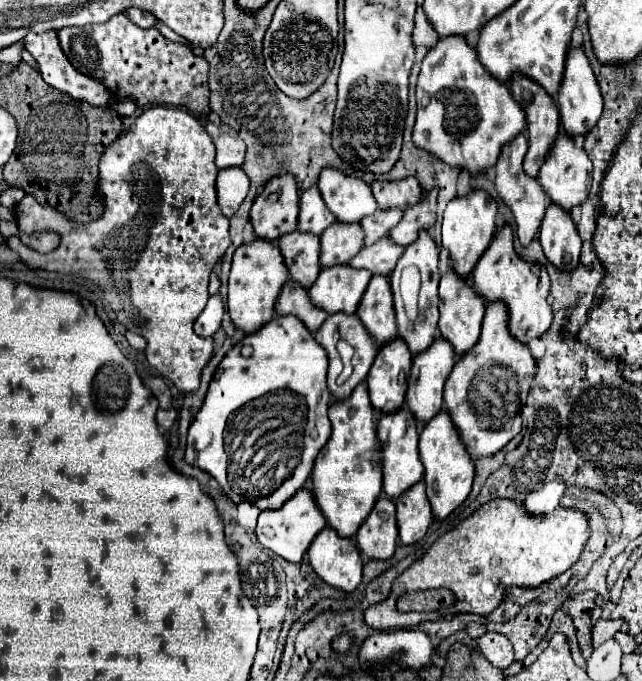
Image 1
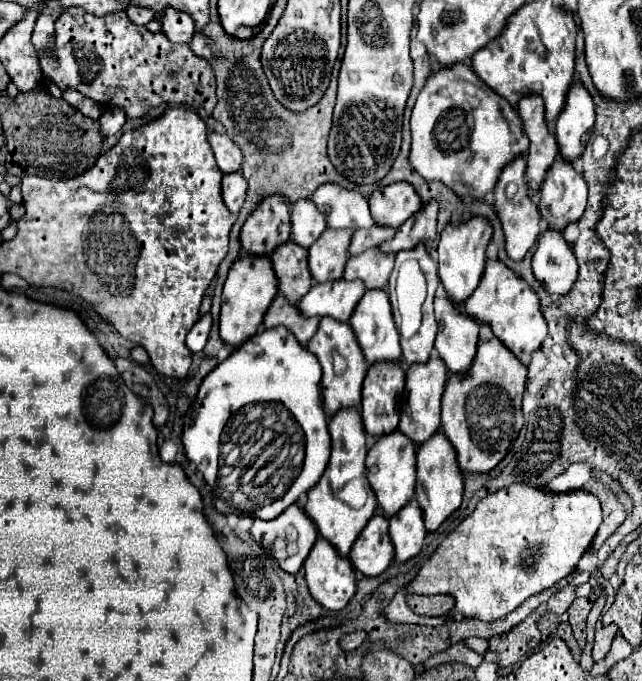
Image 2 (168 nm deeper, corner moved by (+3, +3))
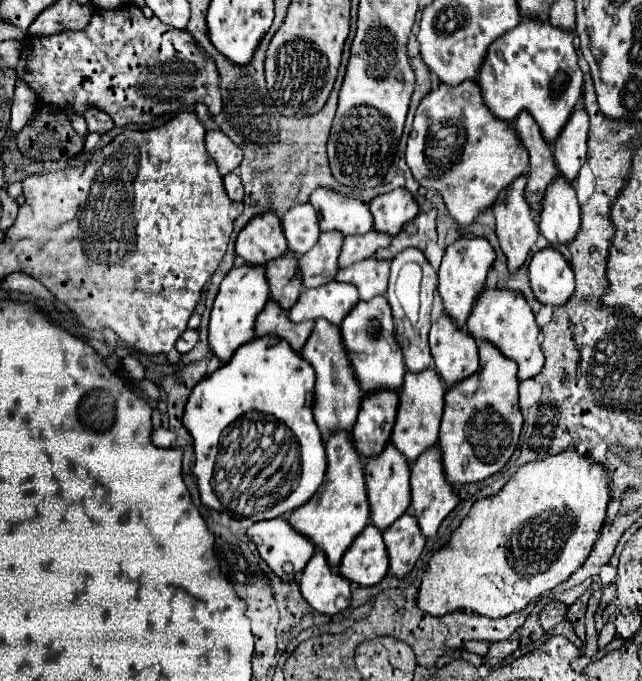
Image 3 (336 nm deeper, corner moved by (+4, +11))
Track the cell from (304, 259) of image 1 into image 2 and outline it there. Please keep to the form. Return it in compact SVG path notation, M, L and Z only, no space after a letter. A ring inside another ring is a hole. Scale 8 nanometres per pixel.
M286 242L276 248L276 252L272 252L270 260L278 278L278 292L296 306L302 296L312 288L306 250L296 246L294 242Z

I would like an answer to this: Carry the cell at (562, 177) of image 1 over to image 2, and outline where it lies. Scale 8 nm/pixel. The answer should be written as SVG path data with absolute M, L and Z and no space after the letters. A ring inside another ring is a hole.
M562 156L552 164L540 190L538 210L550 230L564 230L568 224L578 222L586 208L588 186L570 162Z

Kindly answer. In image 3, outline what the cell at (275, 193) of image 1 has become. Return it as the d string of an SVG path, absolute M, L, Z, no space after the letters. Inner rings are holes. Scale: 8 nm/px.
M265 212L247 222L239 232L235 250L247 264L263 266L275 256L287 252L287 240L281 228L281 218L275 212Z

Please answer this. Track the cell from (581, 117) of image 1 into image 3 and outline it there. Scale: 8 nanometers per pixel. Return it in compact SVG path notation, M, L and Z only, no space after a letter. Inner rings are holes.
M575 108L567 124L563 126L563 132L557 136L553 144L557 168L567 180L575 180L579 168L585 164L587 134L589 134L589 116L585 108Z

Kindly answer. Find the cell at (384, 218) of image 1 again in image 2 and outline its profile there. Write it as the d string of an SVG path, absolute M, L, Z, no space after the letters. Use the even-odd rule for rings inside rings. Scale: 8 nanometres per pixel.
M372 226L368 230L356 230L352 234L352 242L348 246L350 256L356 256L368 248L376 248L386 240L392 240L394 230L392 228L380 228L380 226Z

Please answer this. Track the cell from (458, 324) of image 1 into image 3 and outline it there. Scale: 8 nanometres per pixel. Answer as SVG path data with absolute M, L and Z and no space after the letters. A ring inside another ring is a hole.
M441 314L431 326L429 346L435 360L435 370L447 386L471 376L479 368L477 340L449 320L447 314Z

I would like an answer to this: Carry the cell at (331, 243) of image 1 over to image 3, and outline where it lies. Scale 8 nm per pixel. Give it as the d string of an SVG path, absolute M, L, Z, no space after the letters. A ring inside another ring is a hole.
M321 232L317 244L299 258L305 288L317 288L327 284L339 272L339 252L343 246L341 232Z

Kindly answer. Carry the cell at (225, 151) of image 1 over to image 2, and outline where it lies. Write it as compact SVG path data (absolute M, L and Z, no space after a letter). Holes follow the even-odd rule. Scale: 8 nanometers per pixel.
M212 132L212 134L208 134L208 142L210 142L212 150L214 150L218 168L224 174L240 170L240 166L242 166L242 152L240 152L240 148L226 134Z

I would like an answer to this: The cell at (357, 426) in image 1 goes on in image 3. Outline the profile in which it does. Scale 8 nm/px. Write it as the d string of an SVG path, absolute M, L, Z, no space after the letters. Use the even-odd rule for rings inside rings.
M335 432L327 438L327 474L321 488L299 508L289 514L291 526L305 534L317 548L327 554L333 568L339 566L345 550L359 536L359 532L369 524L369 504L365 490L363 460L353 444L349 432Z

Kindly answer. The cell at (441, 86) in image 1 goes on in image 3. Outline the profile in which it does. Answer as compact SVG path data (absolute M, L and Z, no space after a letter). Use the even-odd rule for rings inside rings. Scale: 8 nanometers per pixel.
M463 80L457 86L439 84L439 88L431 90L419 102L405 156L407 156L407 166L411 168L415 180L419 184L423 184L425 188L437 190L443 196L449 214L461 226L471 224L481 210L491 206L495 202L495 196L503 188L507 188L517 176L521 176L527 170L527 164L529 164L527 148L521 144L517 130L513 128L513 124L497 118L485 106L481 88L475 80Z

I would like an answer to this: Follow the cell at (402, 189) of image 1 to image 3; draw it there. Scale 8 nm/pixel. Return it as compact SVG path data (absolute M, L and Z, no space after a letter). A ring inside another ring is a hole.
M395 188L387 194L375 196L369 202L369 210L375 218L373 228L377 232L387 232L389 236L395 236L405 222L419 214L419 206L415 204L411 192L405 192L405 188Z

